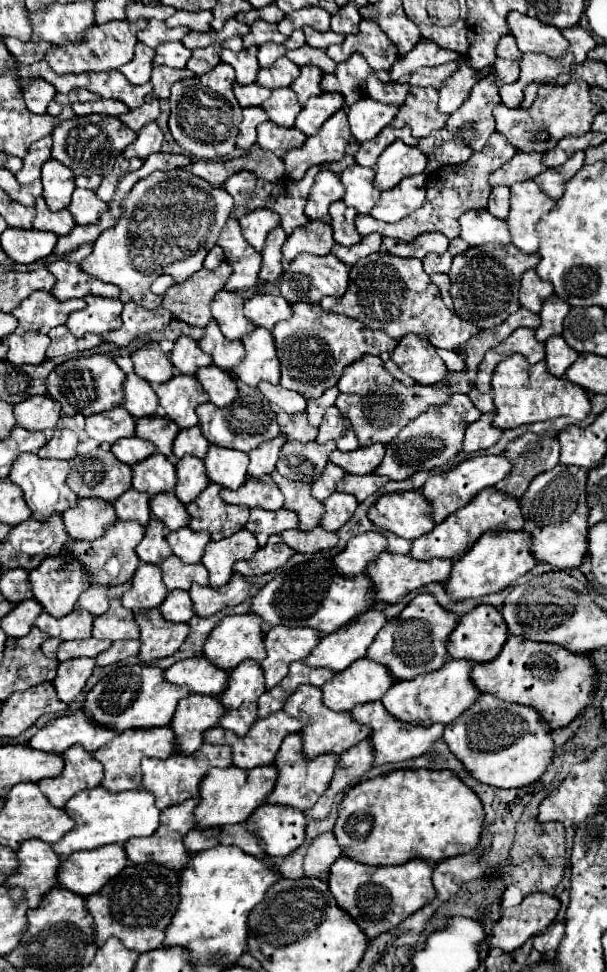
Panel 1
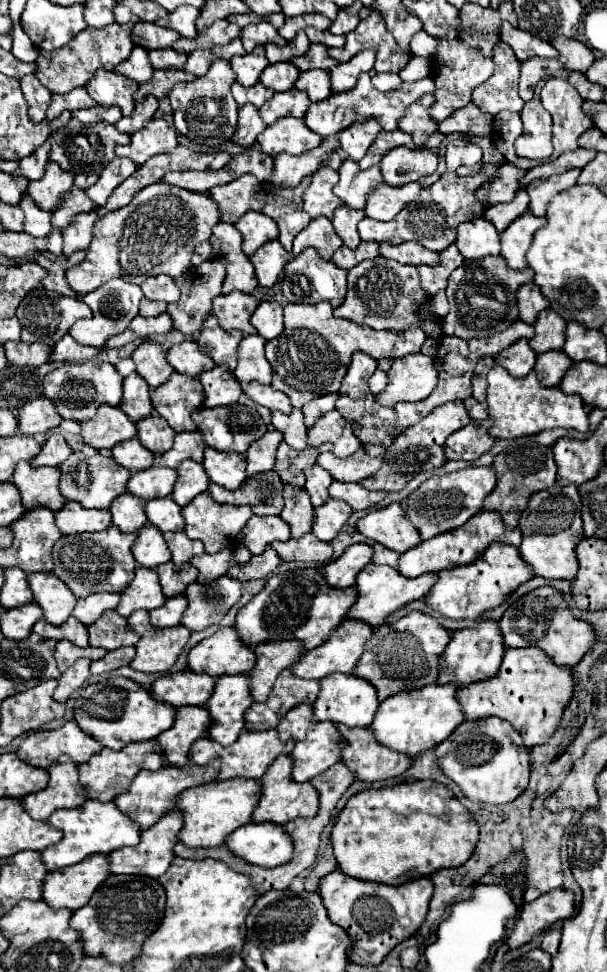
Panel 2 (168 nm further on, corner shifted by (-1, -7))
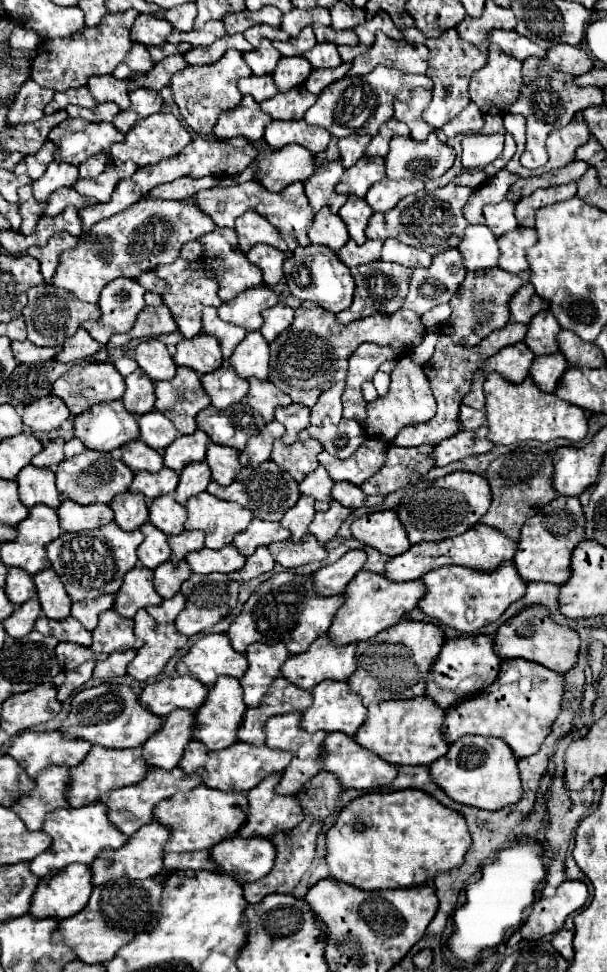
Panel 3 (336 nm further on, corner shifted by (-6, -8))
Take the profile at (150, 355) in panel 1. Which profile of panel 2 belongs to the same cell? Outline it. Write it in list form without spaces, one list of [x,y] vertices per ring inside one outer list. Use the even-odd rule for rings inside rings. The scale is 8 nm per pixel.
[[[142,342],[134,350],[132,360],[136,364],[136,372],[148,382],[150,388],[158,388],[174,372],[174,368],[166,362],[166,356],[164,356],[160,344],[156,344],[156,342]]]

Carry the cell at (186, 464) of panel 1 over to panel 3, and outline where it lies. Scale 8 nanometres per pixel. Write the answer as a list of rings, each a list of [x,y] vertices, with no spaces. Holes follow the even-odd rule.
[[[205,461],[189,463],[179,473],[179,485],[175,489],[175,501],[183,505],[189,497],[199,495],[201,491],[205,491],[209,481],[211,481],[211,471],[209,471],[209,465]]]

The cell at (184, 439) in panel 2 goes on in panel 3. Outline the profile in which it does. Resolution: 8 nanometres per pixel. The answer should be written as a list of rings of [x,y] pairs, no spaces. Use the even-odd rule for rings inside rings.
[[[197,429],[193,435],[179,435],[169,447],[163,449],[165,467],[173,471],[181,471],[185,465],[193,461],[205,459],[205,449],[209,445],[209,435]]]

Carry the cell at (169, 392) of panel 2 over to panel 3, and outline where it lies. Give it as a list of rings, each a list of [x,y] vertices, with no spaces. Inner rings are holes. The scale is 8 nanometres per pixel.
[[[179,367],[173,379],[157,381],[155,395],[155,409],[167,415],[183,435],[191,435],[197,429],[195,415],[211,403],[197,373],[189,367]]]

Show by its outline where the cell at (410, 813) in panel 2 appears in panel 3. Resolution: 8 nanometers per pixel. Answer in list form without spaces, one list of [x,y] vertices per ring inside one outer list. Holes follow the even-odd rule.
[[[419,789],[365,793],[353,799],[339,811],[325,841],[331,877],[363,891],[425,885],[439,871],[461,867],[471,847],[465,819]]]

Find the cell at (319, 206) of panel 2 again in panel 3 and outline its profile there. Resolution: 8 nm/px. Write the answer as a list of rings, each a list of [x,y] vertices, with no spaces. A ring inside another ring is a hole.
[[[319,161],[317,171],[303,181],[305,195],[309,199],[309,205],[317,213],[321,207],[329,207],[331,211],[339,211],[341,205],[347,201],[347,195],[339,195],[335,191],[335,185],[339,177],[343,175],[343,165],[339,161]]]

